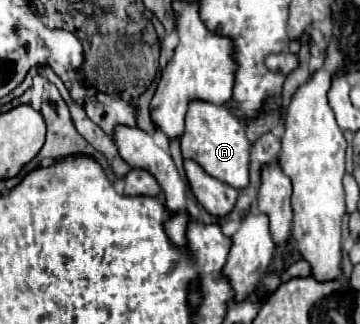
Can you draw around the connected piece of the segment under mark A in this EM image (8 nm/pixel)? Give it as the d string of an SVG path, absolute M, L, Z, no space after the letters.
M194 99L188 105L186 111L186 129L180 137L182 155L184 159L194 159L202 165L202 169L232 185L234 189L242 189L248 185L248 153L250 153L250 141L246 139L244 121L240 121L226 105L214 105L208 101Z

